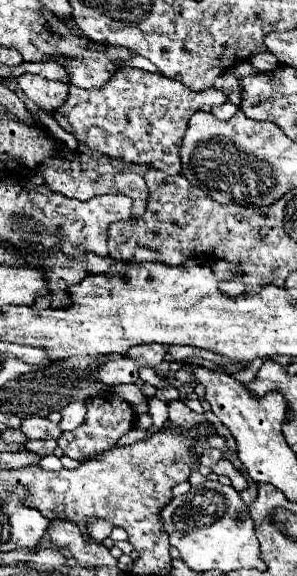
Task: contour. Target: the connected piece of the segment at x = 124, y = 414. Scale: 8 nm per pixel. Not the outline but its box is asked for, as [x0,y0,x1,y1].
[58,396,132,460]

